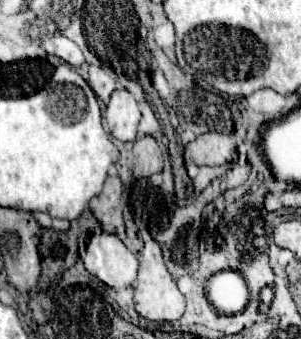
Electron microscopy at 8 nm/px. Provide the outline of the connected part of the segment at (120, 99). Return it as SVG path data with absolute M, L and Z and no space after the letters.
M117 89L105 109L105 121L111 135L119 141L135 141L141 111L127 89Z

